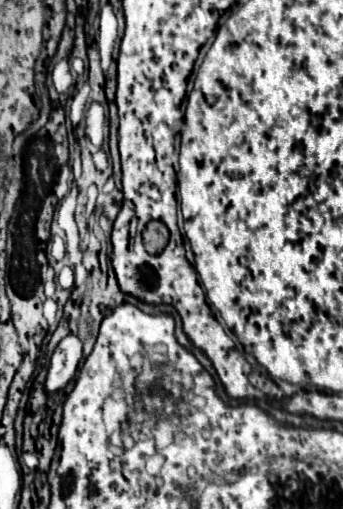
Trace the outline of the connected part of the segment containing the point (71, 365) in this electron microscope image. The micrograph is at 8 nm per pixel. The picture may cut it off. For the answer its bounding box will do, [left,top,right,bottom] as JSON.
[44,336,82,394]

